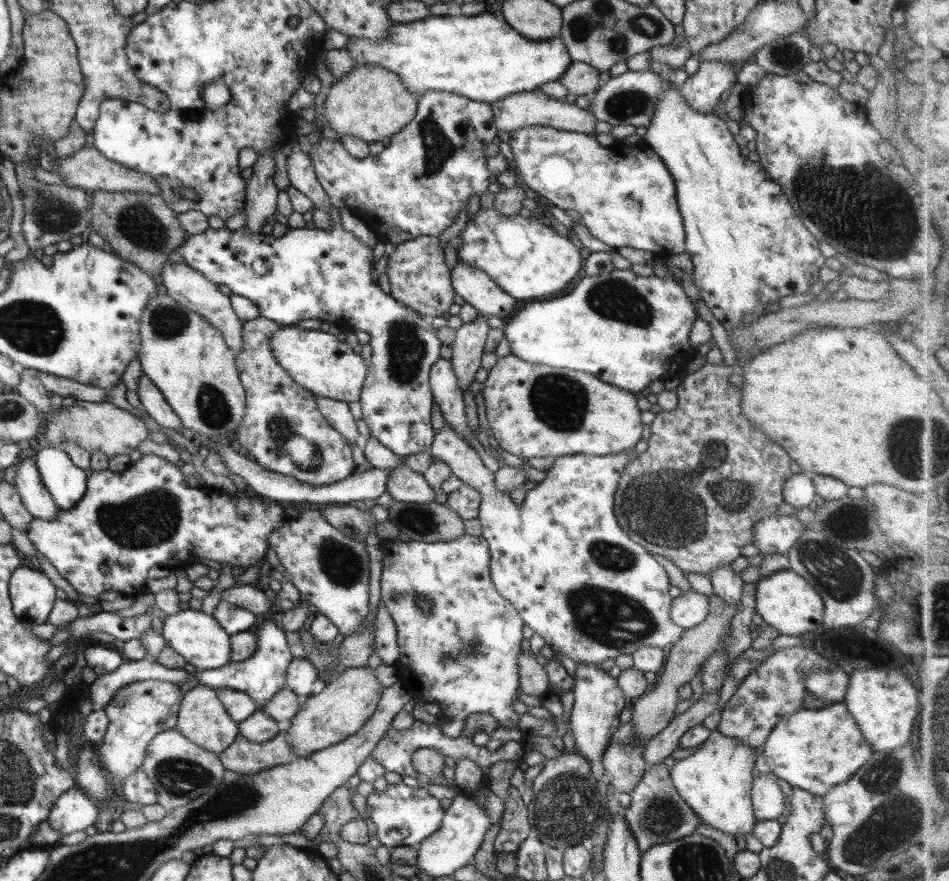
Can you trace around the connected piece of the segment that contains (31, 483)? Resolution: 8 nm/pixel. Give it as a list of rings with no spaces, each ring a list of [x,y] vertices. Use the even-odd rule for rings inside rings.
[[[23,459],[16,469],[13,486],[19,494],[25,510],[28,510],[33,518],[55,519],[59,509],[49,492],[45,490],[34,460]]]

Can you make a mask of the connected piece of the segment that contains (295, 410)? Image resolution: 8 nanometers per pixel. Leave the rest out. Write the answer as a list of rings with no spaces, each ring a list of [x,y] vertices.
[[[261,316],[242,322],[241,338],[243,338],[243,343],[241,343],[241,349],[235,351],[234,363],[244,389],[245,412],[241,422],[233,432],[235,442],[239,446],[243,446],[261,468],[295,477],[297,482],[321,486],[343,480],[343,478],[351,475],[353,468],[355,468],[353,459],[351,459],[349,443],[333,427],[329,426],[329,423],[317,410],[315,395],[295,384],[287,372],[279,366],[275,360],[275,355],[271,355],[273,351],[267,349],[269,348],[267,338],[277,330],[279,330],[277,323]]]

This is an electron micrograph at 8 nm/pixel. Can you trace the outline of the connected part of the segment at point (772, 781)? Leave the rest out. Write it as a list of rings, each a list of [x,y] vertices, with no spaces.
[[[771,772],[754,777],[750,790],[750,799],[755,821],[775,819],[783,810],[783,792],[777,784],[777,778]]]

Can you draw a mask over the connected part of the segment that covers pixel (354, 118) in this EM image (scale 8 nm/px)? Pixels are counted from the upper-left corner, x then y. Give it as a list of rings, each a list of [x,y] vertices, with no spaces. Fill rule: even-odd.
[[[355,65],[331,84],[323,108],[323,119],[337,133],[338,139],[353,136],[369,144],[401,131],[415,117],[417,99],[393,71],[377,65]]]

